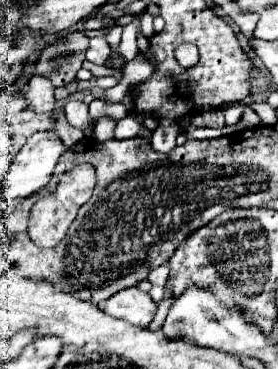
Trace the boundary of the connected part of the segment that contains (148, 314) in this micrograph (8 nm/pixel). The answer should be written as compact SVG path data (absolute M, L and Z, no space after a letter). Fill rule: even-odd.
M133 286L111 296L105 304L105 312L113 318L127 320L135 326L149 326L151 320L155 318L157 304L147 292Z

